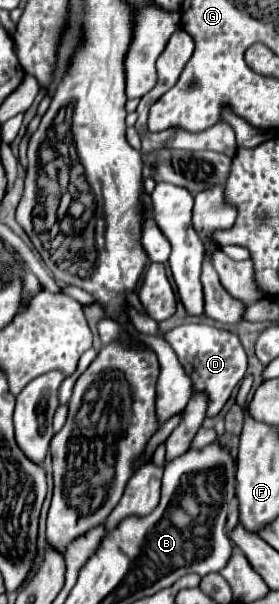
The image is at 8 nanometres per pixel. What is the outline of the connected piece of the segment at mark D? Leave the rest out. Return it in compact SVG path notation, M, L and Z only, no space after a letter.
M180 325L168 333L164 333L164 339L174 347L182 367L186 369L188 377L192 379L194 383L194 391L206 391L210 401L208 401L208 413L206 415L216 415L224 403L228 401L232 389L242 381L244 373L246 373L246 353L238 341L238 337L234 333L228 333L228 331L222 331L222 329L216 329L216 327L210 327L210 325Z

